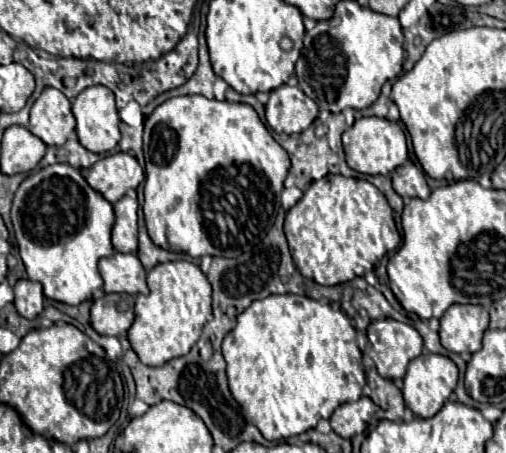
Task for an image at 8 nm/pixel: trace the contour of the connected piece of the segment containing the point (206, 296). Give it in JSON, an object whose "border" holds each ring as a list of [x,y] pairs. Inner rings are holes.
{"border":[[[176,260],[158,264],[148,272],[148,294],[136,296],[136,318],[132,328],[128,330],[128,340],[146,366],[162,366],[172,358],[184,356],[190,352],[190,348],[198,342],[204,324],[212,318],[212,288],[206,278],[206,274],[192,262]]]}

